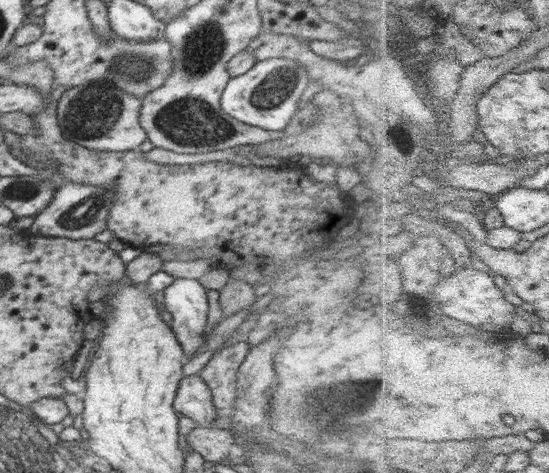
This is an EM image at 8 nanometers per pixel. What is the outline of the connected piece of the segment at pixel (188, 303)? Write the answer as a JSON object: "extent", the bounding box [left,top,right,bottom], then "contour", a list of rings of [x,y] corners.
{"extent":[164,277,211,358],"contour":[[[176,277],[172,284],[164,290],[164,308],[172,314],[172,331],[176,334],[178,343],[182,346],[187,358],[196,355],[205,346],[208,337],[207,330],[211,327],[206,323],[206,317],[210,303],[206,296],[207,289],[200,284],[200,281],[188,278]]]}

